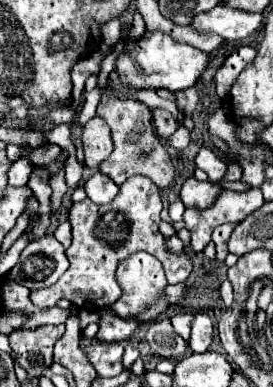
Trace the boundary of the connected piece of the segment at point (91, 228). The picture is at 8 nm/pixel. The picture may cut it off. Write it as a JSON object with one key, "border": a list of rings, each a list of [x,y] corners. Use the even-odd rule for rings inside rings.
{"border":[[[130,177],[122,185],[116,199],[106,205],[96,205],[90,199],[74,203],[68,213],[68,221],[72,225],[72,245],[66,249],[70,267],[48,289],[32,291],[32,303],[40,309],[48,309],[54,307],[60,299],[68,299],[78,309],[82,309],[82,305],[86,309],[92,307],[92,311],[110,307],[120,297],[120,285],[114,277],[114,271],[120,261],[128,259],[136,251],[156,255],[168,275],[168,283],[184,283],[192,271],[192,261],[190,257],[180,257],[166,249],[166,237],[158,231],[160,211],[160,191],[146,177]]]}

